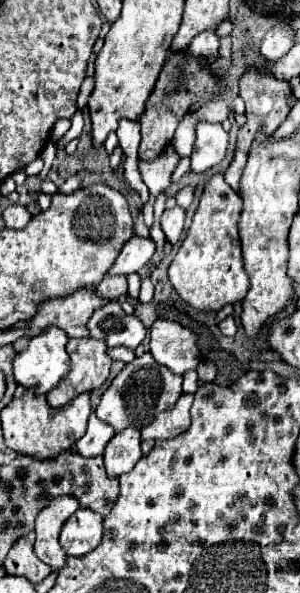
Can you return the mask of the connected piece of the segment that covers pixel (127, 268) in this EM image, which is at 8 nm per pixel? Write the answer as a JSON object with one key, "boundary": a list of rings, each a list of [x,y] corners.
{"boundary":[[[134,235],[120,251],[116,263],[110,267],[110,275],[128,275],[140,271],[156,253],[156,243],[150,237]]]}

